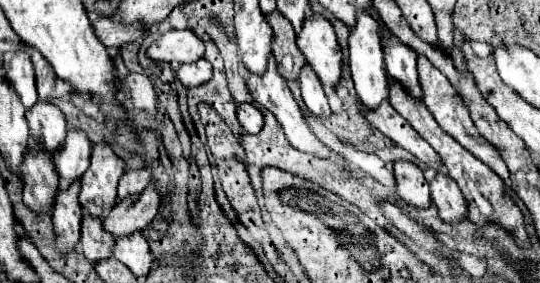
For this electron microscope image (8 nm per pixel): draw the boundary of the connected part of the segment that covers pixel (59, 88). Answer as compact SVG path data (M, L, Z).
M31 49L29 55L31 55L33 67L35 67L37 93L39 93L39 99L41 99L41 101L51 101L51 99L57 99L57 97L63 97L63 95L69 95L69 93L71 93L69 83L61 81L61 79L49 69L49 63L43 61L43 57L37 57L37 49Z

